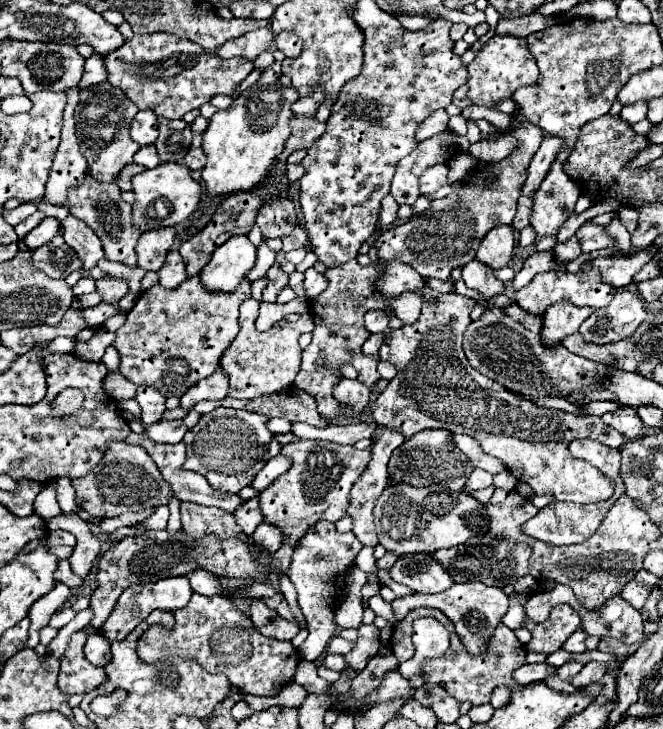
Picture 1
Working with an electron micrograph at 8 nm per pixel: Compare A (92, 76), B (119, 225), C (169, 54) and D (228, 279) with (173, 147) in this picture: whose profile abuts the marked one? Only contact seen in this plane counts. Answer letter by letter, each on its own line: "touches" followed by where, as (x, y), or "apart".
A: apart
B: apart
C: touches (170, 119)
D: apart

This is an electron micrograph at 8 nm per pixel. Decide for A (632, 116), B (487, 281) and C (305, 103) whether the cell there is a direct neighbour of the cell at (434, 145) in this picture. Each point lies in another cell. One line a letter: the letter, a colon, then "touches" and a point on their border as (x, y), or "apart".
A: apart
B: apart
C: apart

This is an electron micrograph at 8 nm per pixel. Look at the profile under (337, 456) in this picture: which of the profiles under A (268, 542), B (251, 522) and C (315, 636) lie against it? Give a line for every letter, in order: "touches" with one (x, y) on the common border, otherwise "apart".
A: touches (276, 526)
B: touches (260, 508)
C: touches (311, 527)

